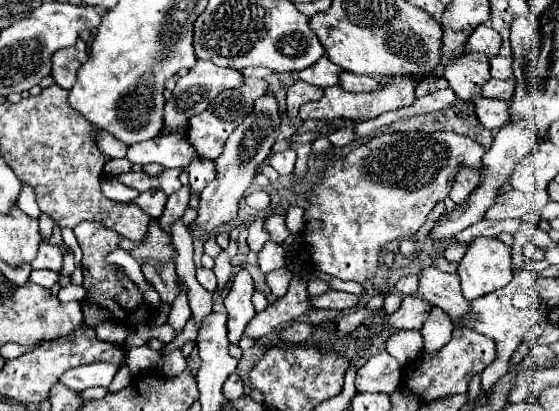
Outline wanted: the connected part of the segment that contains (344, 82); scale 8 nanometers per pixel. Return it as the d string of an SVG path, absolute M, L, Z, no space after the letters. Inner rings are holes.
M341 71L339 73L339 87L343 87L345 91L371 91L375 89L377 79L371 75L357 75L357 73L349 73L349 71Z

